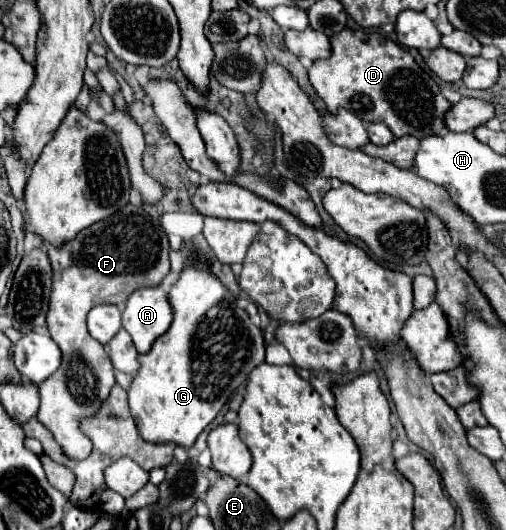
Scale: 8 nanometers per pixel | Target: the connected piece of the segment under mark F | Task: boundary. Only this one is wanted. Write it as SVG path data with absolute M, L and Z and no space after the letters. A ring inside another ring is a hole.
M127 204L115 214L111 214L109 218L101 220L99 224L93 224L83 232L79 232L75 240L65 242L61 248L53 248L51 244L45 244L43 250L47 250L53 268L53 290L51 290L49 312L47 312L47 328L51 332L51 338L61 348L63 362L59 370L39 386L41 406L37 418L53 432L55 440L61 444L63 452L69 458L87 458L91 452L91 440L79 430L79 418L85 418L99 410L101 402L109 396L109 390L115 386L115 370L105 346L89 336L85 318L93 306L111 304L111 302L123 304L131 292L161 284L161 280L169 274L169 242L157 218L149 216L143 208Z

